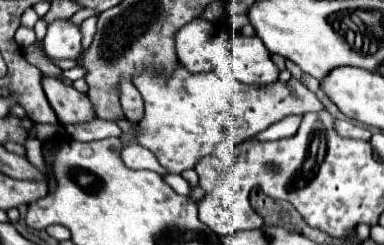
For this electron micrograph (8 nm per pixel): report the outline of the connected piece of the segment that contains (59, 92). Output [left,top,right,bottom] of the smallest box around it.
[41,75,95,125]

